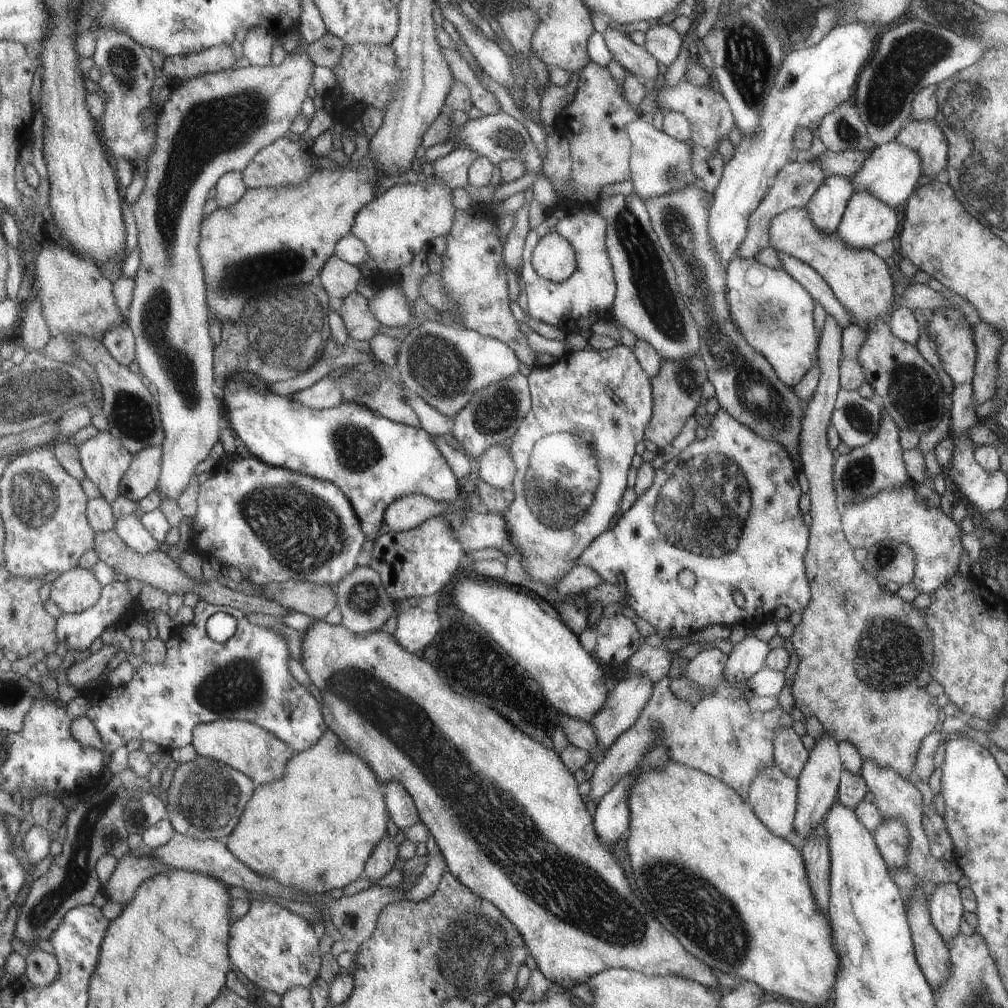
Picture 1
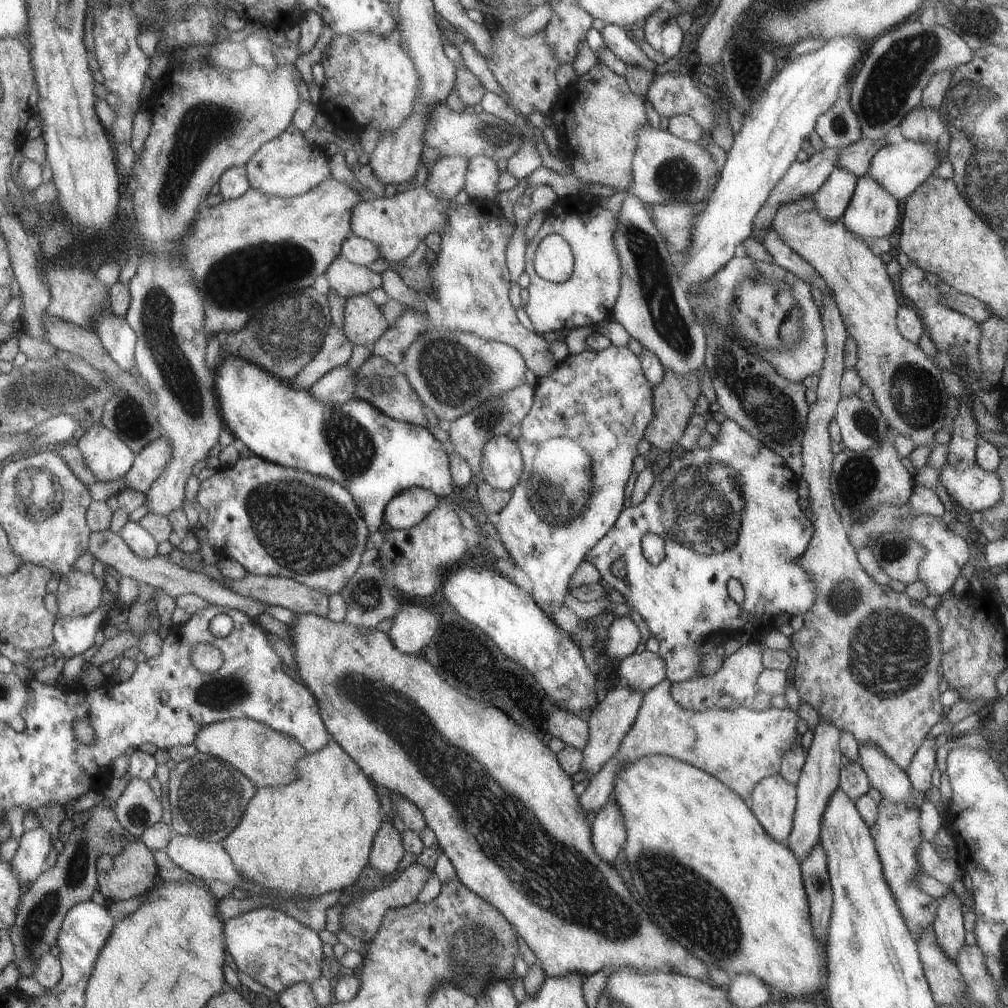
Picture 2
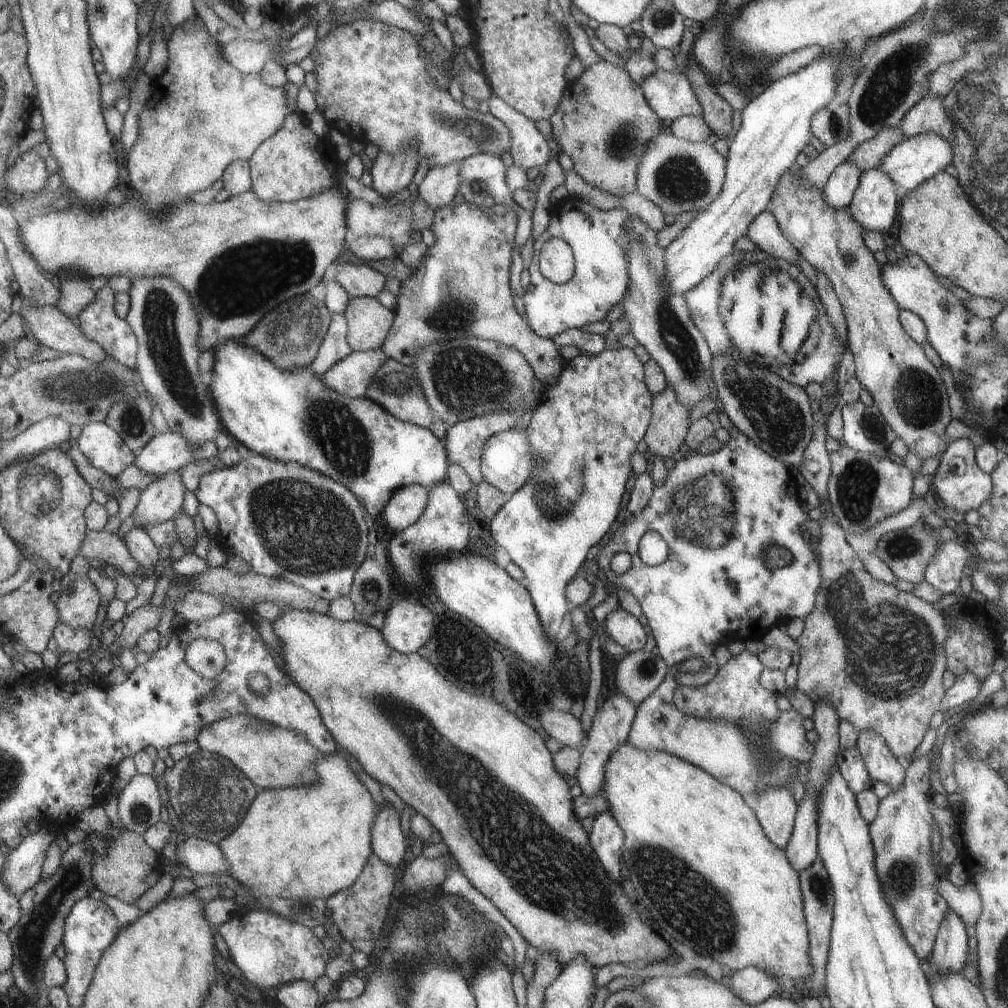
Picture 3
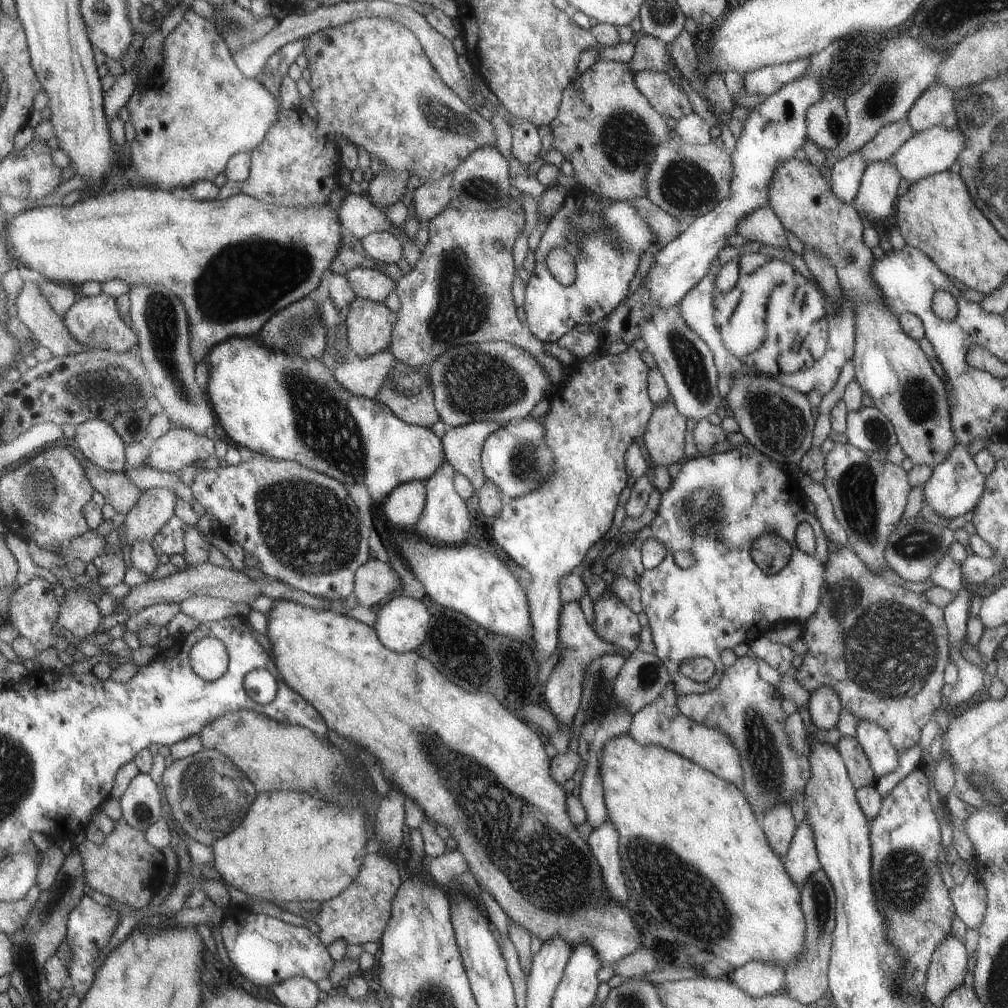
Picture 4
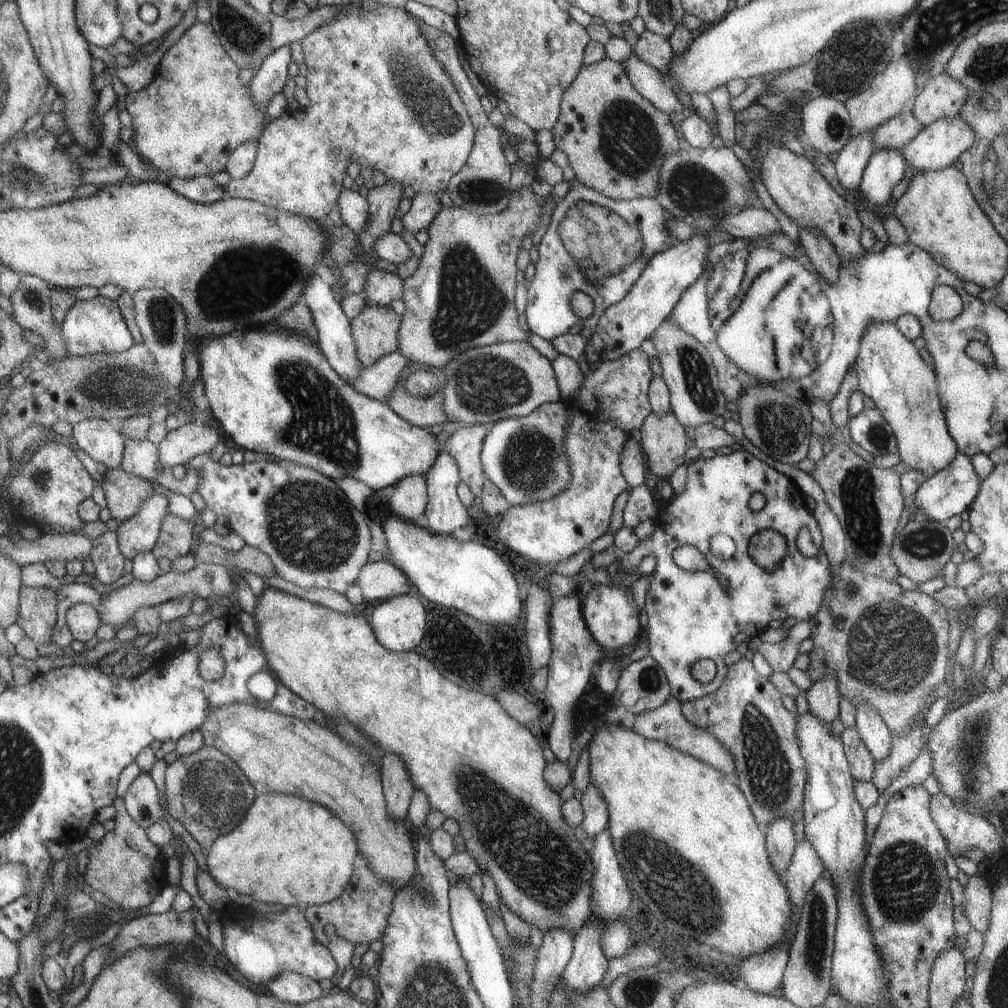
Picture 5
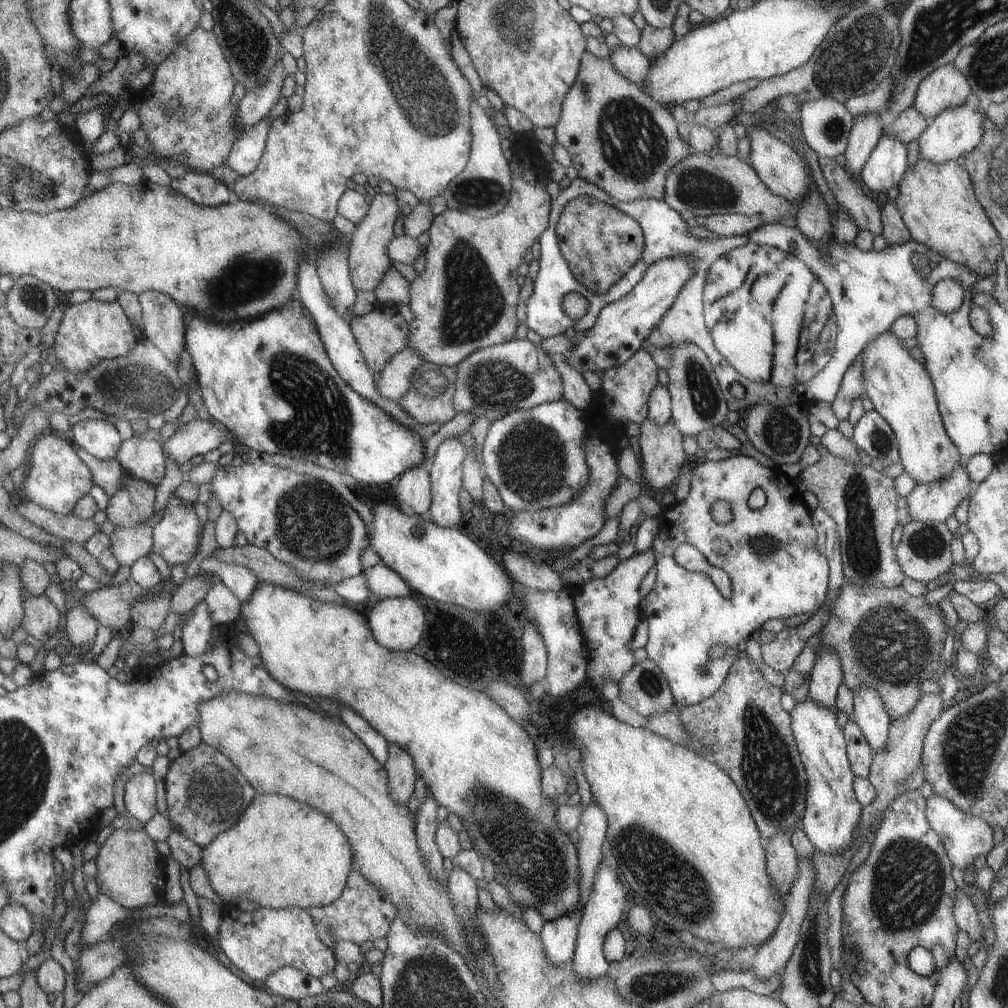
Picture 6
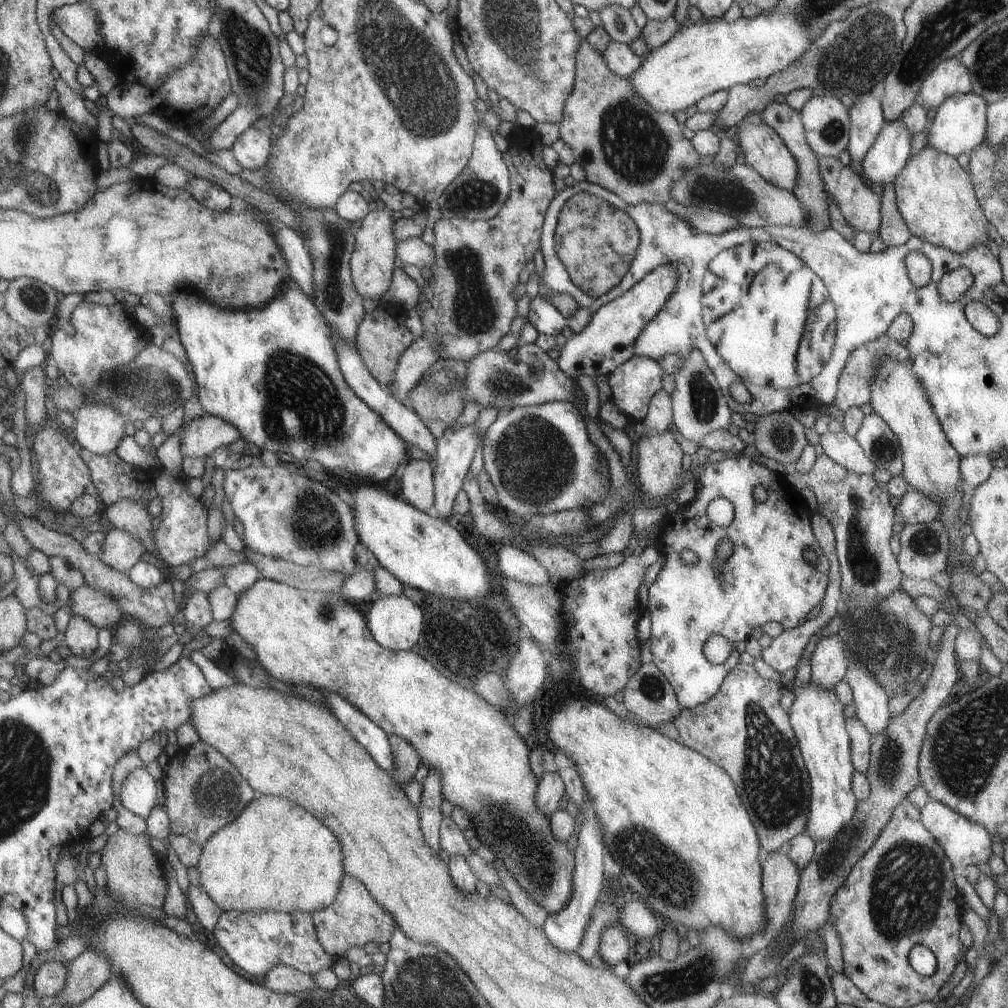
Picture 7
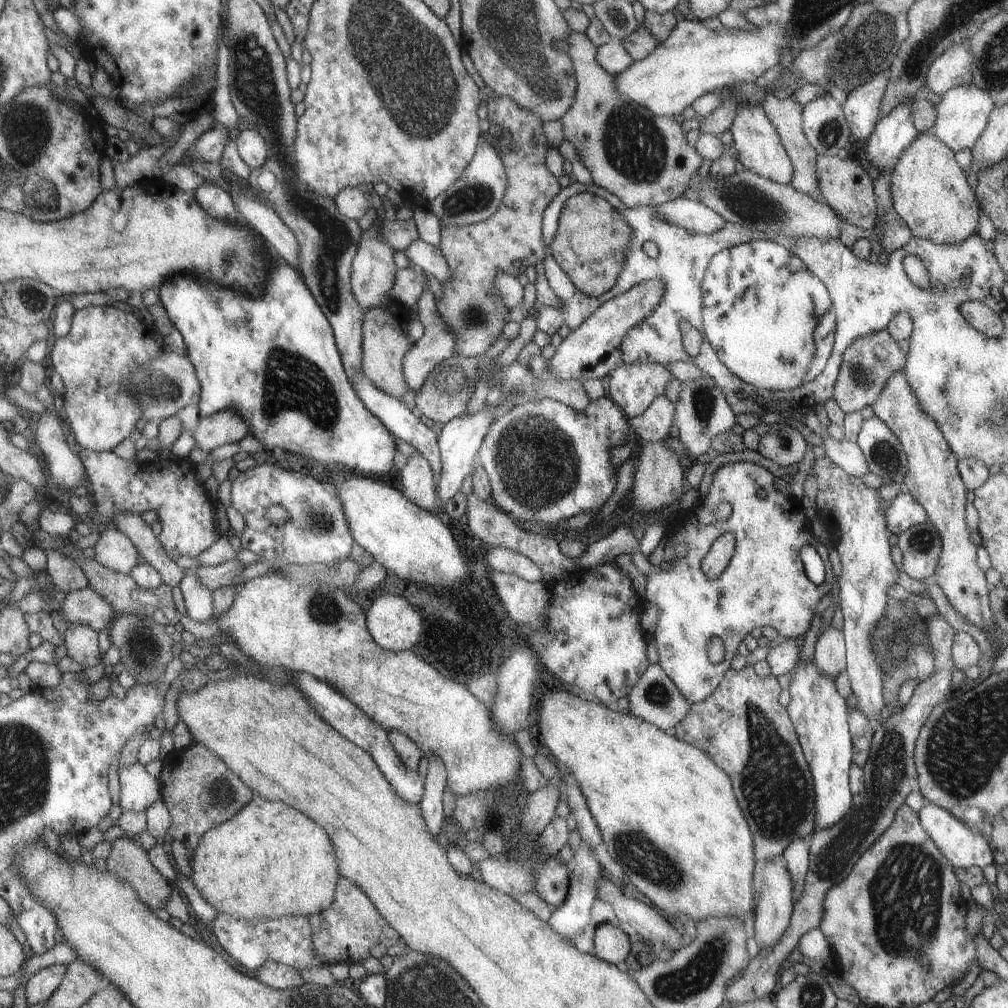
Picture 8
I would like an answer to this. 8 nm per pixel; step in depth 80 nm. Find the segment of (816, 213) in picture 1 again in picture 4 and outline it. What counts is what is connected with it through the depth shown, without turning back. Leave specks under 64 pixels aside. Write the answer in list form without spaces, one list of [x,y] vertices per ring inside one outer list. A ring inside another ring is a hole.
[[[859,150],[843,155],[831,166],[828,185],[840,201],[852,202],[866,166],[866,160],[861,156]]]

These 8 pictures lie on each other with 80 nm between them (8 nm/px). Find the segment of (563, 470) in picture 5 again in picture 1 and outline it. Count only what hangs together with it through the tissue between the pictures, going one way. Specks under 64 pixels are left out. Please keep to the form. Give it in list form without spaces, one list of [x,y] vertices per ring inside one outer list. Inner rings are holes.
[[[499,443],[493,444],[485,448],[485,451],[476,461],[480,483],[486,483],[488,486],[497,489],[511,487],[513,476],[516,476],[516,466],[513,464],[512,456],[509,456],[508,449],[502,448]]]

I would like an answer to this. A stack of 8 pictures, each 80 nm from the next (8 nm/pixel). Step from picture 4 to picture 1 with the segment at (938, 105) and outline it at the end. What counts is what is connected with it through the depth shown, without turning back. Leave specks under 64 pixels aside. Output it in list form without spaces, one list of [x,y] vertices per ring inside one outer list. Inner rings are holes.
[[[933,119],[911,120],[896,134],[895,142],[917,152],[921,161],[921,176],[938,180],[948,161],[948,141]]]

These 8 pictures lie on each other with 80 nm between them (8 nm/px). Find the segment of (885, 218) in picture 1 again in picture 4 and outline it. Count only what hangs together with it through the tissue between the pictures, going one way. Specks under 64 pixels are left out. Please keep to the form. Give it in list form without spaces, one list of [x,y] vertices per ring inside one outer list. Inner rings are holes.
[[[889,157],[889,160],[874,160],[867,164],[851,202],[866,225],[866,220],[873,220],[872,225],[882,221],[891,212],[893,200],[897,198],[900,172],[892,163],[893,158]]]

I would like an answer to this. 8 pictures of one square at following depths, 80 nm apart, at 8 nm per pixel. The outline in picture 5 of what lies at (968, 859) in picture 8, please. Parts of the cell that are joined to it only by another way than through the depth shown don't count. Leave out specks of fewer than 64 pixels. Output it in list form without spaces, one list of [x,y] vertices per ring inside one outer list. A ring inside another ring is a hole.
[[[941,791],[931,796],[933,800],[929,800],[929,812],[933,812],[933,823],[937,824],[937,828],[941,828],[941,836],[948,840],[949,854],[953,859],[964,856],[966,850],[979,848],[988,861],[1001,850],[1002,837],[1005,834],[997,834],[985,817],[957,808],[949,796],[945,796]]]

